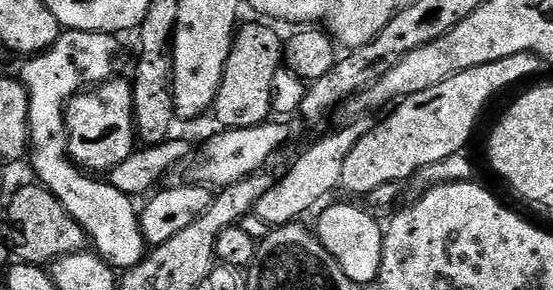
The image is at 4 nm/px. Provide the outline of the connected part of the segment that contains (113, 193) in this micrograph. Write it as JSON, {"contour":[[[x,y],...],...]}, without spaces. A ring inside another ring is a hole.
{"contour":[[[75,29],[63,32],[50,49],[21,62],[20,80],[30,96],[28,162],[38,176],[35,178],[52,195],[56,195],[64,211],[80,223],[93,252],[103,257],[115,271],[125,271],[136,267],[148,252],[135,202],[105,180],[89,181],[86,178],[89,176],[70,160],[66,143],[66,106],[71,97],[87,87],[115,80],[121,74],[118,72],[122,69],[122,45],[118,41],[121,40],[113,33]]]}

